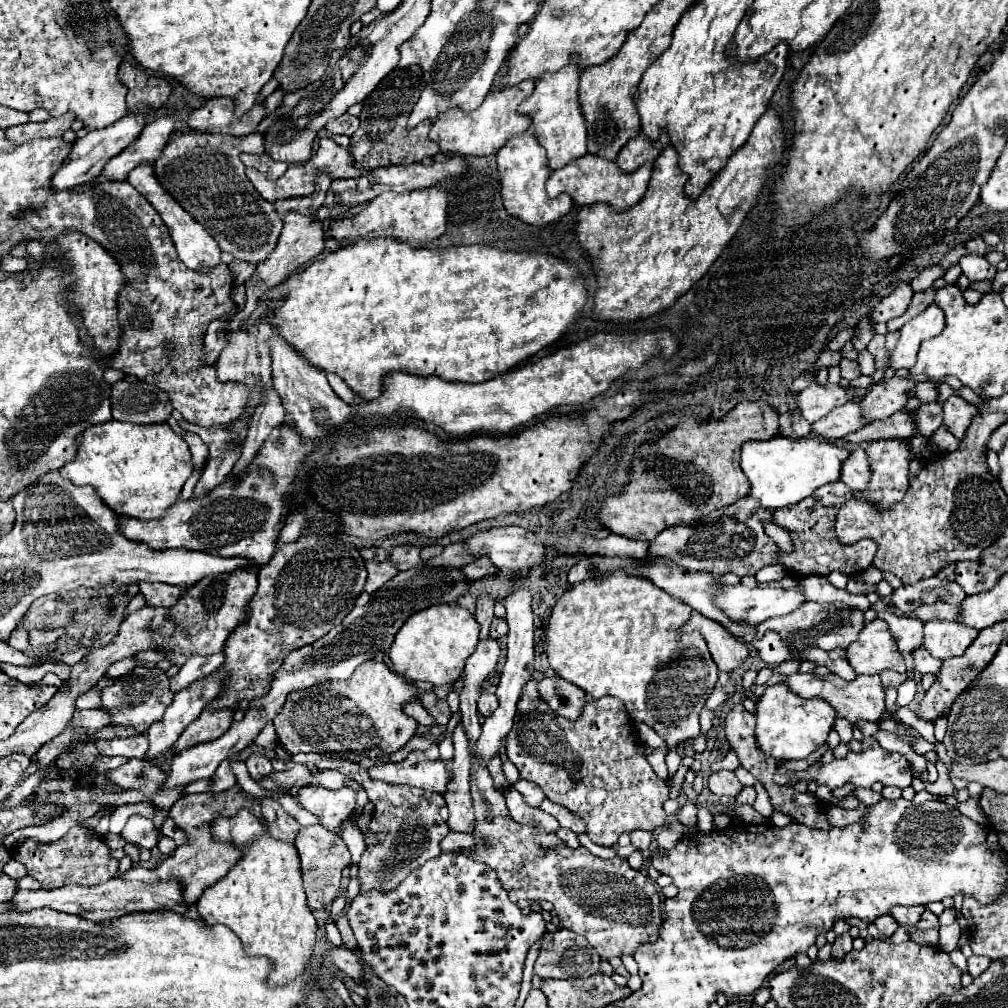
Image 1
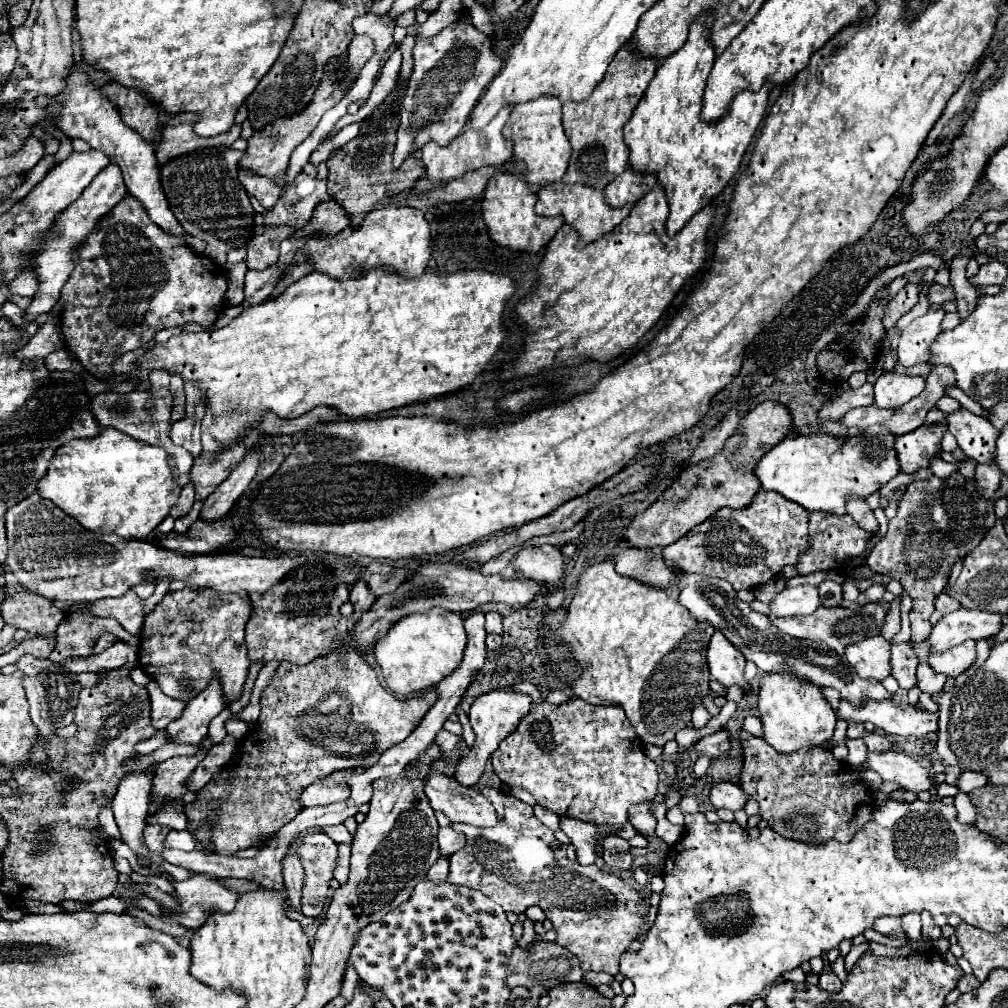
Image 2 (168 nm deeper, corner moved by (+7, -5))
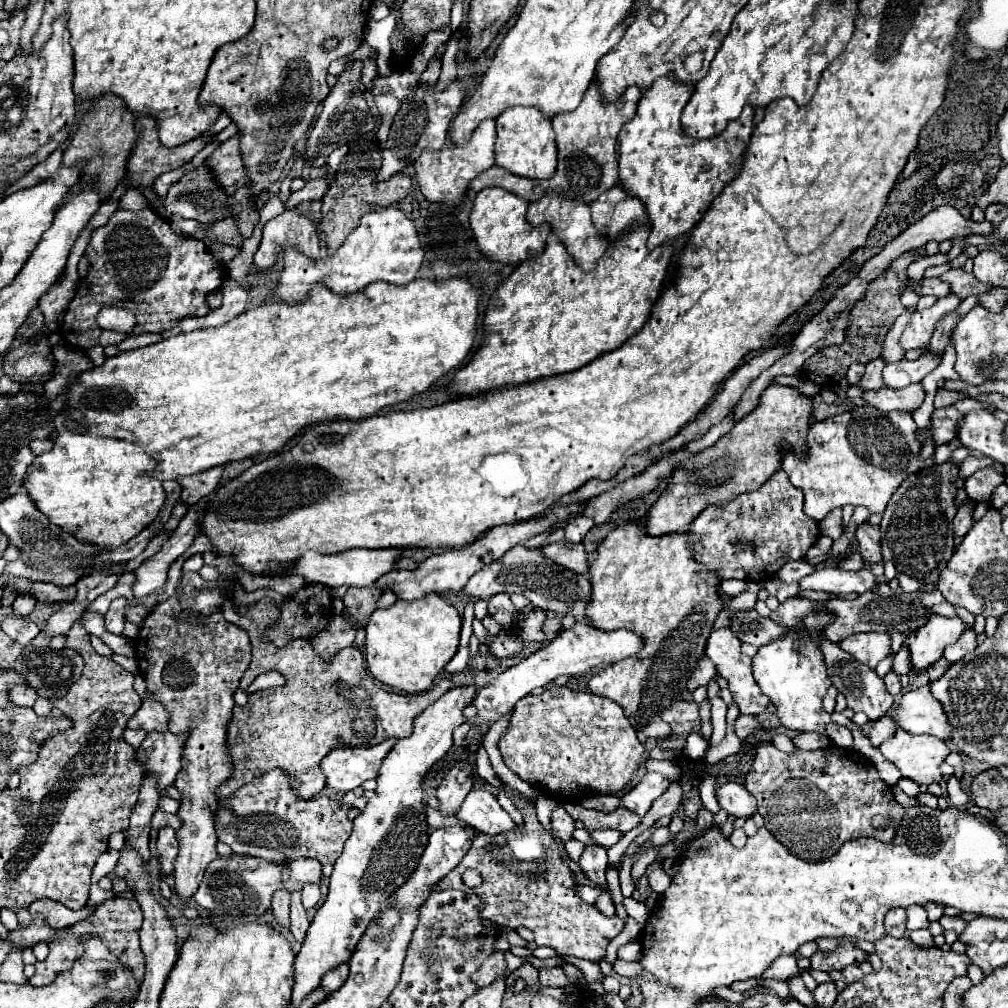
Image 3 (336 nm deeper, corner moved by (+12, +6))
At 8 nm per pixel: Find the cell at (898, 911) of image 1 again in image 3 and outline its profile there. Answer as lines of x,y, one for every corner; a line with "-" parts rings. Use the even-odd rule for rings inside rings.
909,906
907,908
907,930
919,930
919,928
927,928
929,920
927,920
927,912
923,906

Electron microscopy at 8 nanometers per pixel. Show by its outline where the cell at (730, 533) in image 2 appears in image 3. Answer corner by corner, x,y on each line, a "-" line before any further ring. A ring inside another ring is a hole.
777,470
759,490
745,492
727,504
705,508
691,522
691,528
687,530
687,534
693,538
693,542
689,544
689,548
693,550
693,558
705,564
705,568
715,572
721,580
739,578
739,580
763,582
773,578
785,562
805,558
807,550
815,544
819,536
819,522
811,520
803,512
803,494
787,480
787,474
783,470

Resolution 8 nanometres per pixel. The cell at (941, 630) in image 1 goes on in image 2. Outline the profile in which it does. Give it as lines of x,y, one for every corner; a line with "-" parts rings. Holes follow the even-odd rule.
964,641
962,645
956,645
948,649
946,653
928,655
930,667
948,677
958,677
960,673
970,669
974,661
976,661
976,643
974,641

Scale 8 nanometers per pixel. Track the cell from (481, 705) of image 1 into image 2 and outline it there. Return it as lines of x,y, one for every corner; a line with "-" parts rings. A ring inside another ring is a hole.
502,687
502,689
494,689
490,693
484,693
480,695
472,707
470,707
470,725
474,729
474,735
476,735
476,741
474,745
468,749
468,755
464,755
458,765
456,765
456,771
454,771
454,779
462,785
462,787
474,787
478,783
478,779
482,777
484,773
484,767
486,767
486,761
488,757
496,751
496,747
500,745
500,741
510,735
512,731
516,731
522,715
530,711
530,705
532,705
532,699
526,695
526,693
518,693
514,691
512,687

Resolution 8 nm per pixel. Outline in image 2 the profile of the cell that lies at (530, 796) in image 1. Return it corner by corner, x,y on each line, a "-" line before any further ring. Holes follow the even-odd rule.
540,805
534,807
534,813
536,813
538,819
540,819
544,825
548,825
552,831
560,831
560,817
558,817
556,813
552,813
552,811
548,811
548,809
540,807

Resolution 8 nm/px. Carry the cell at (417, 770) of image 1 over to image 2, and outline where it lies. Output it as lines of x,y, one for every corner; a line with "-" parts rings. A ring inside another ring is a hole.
432,771
424,791
432,809
442,811
454,823
468,823
476,827
494,827
498,823
492,803
488,803
478,789
466,789
452,777

